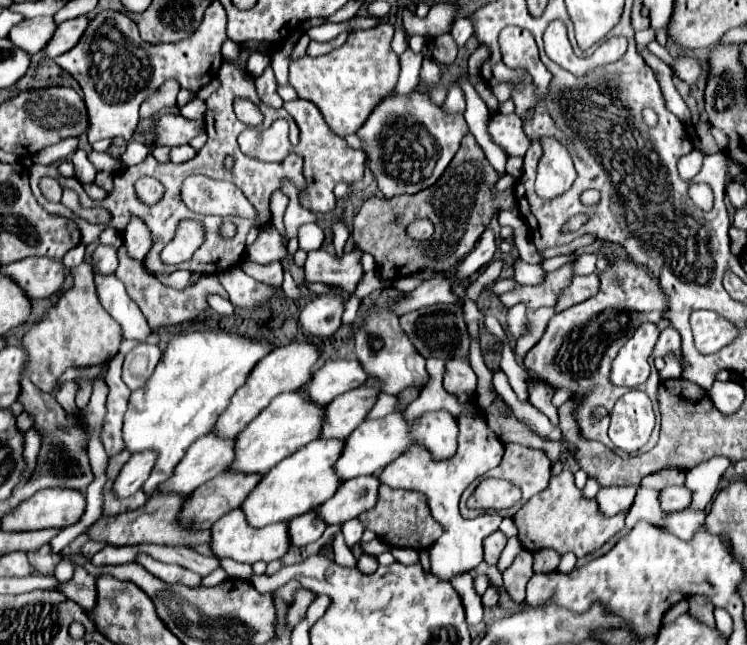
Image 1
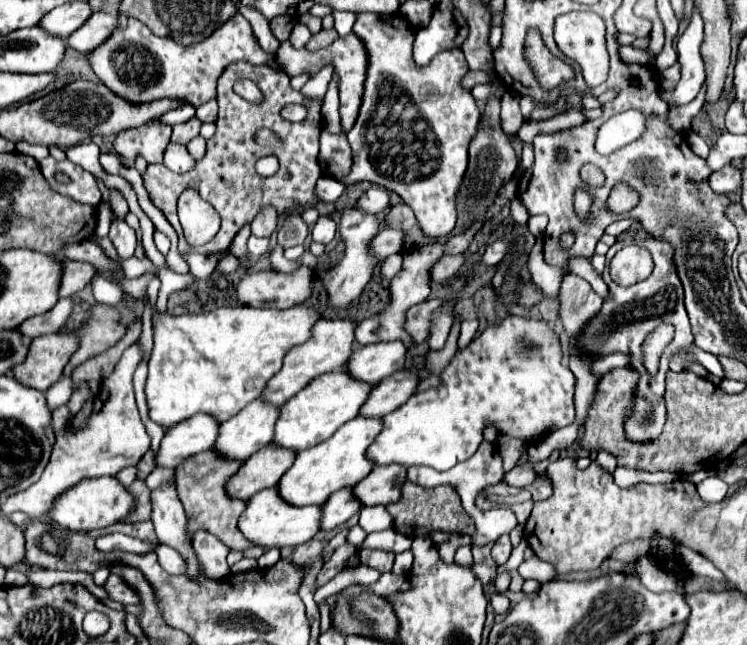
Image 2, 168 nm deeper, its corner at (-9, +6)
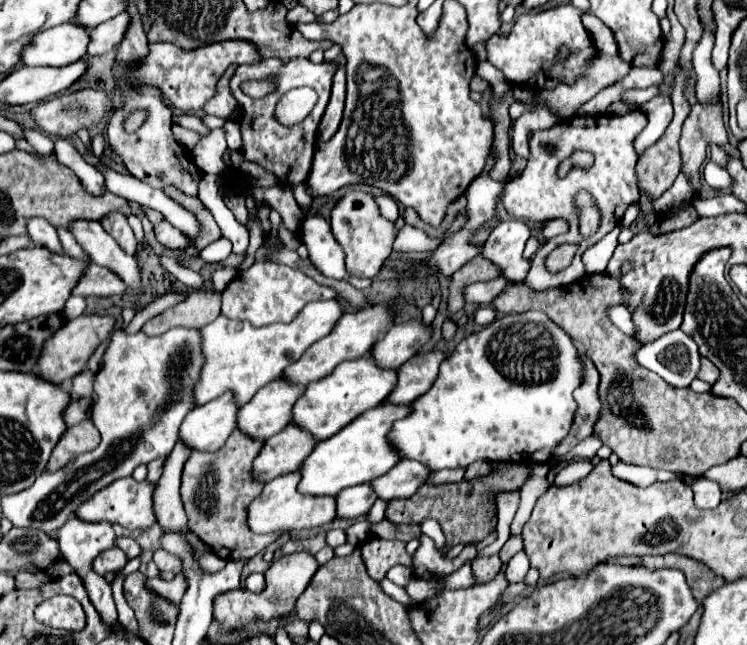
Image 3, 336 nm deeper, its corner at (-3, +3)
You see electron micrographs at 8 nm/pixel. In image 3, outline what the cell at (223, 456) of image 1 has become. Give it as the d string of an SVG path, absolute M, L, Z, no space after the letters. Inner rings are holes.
M285 378L269 382L249 400L249 404L239 408L239 430L251 438L269 440L291 422L293 404L301 394L303 388Z

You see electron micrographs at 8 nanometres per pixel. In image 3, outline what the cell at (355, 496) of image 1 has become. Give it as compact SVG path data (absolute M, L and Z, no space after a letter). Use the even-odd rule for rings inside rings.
M403 458L401 464L397 464L397 468L391 468L385 476L373 480L371 486L377 492L377 496L383 500L409 498L419 490L419 486L425 484L429 476L431 470L427 466L423 466L417 460Z

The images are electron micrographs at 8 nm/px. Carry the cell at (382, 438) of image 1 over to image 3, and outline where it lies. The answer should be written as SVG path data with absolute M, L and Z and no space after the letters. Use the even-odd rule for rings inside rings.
M543 312L505 314L495 322L491 322L487 328L483 328L481 332L475 332L457 344L457 348L441 364L439 378L431 386L431 390L413 402L413 412L407 418L397 420L393 424L389 440L405 458L417 460L431 470L467 468L475 460L507 462L523 466L531 466L537 460L537 464L543 464L553 458L553 450L561 444L561 440L567 436L571 428L577 410L573 390L581 382L583 382L581 354L563 328L553 324L553 320L549 320ZM533 340L535 340L535 360L531 362L525 360L523 370L519 368L517 372L519 360L523 358L519 350L525 348L523 342Z

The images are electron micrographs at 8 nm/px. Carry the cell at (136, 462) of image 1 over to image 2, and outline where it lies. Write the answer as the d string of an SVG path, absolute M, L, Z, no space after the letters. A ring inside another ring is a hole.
M203 413L167 429L155 455L155 467L175 469L183 459L211 449L217 439L217 431L219 423Z

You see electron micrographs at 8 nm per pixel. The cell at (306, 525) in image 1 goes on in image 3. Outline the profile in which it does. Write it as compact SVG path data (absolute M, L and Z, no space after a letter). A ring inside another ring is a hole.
M359 484L353 488L345 488L337 494L337 518L359 518L369 512L377 494L371 484Z

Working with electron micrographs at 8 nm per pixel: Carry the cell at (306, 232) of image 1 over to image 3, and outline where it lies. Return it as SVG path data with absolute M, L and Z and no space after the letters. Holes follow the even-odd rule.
M307 216L297 232L299 240L309 250L309 260L313 266L325 276L333 280L345 280L357 290L365 290L371 286L371 279L360 279L351 276L345 268L345 252L337 244L337 240L331 234L329 222L321 216Z

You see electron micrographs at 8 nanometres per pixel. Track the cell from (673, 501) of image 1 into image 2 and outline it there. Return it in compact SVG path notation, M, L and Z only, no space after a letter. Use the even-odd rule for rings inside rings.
M711 475L697 485L697 493L705 503L719 503L727 495L727 483L719 475Z

